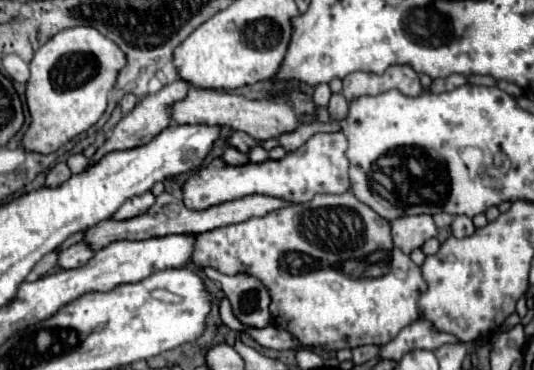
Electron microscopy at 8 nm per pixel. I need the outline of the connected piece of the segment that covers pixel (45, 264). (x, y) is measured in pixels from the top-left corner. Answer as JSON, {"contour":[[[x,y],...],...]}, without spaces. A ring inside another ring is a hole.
{"contour":[[[57,251],[47,253],[47,255],[31,269],[31,275],[27,275],[27,281],[35,281],[35,279],[43,277],[49,269],[53,269],[53,267],[57,265],[57,259],[59,259],[59,253],[57,253]]]}

